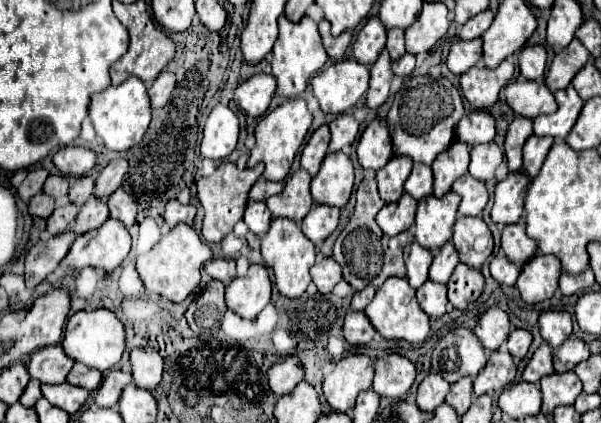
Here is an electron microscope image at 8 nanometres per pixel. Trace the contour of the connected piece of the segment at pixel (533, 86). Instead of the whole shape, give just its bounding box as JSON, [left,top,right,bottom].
[504,80,556,120]

